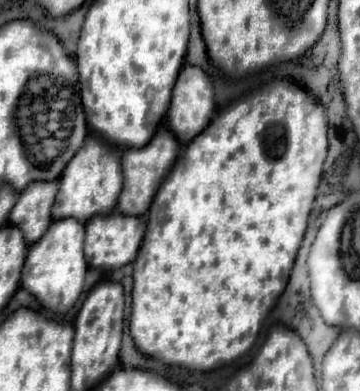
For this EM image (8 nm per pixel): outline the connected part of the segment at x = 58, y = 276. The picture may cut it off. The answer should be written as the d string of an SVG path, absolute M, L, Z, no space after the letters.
M61 219L53 221L47 233L37 243L29 245L21 287L53 313L67 313L83 293L87 273L87 263L83 257L83 239L85 239L83 223L77 223L77 219Z

